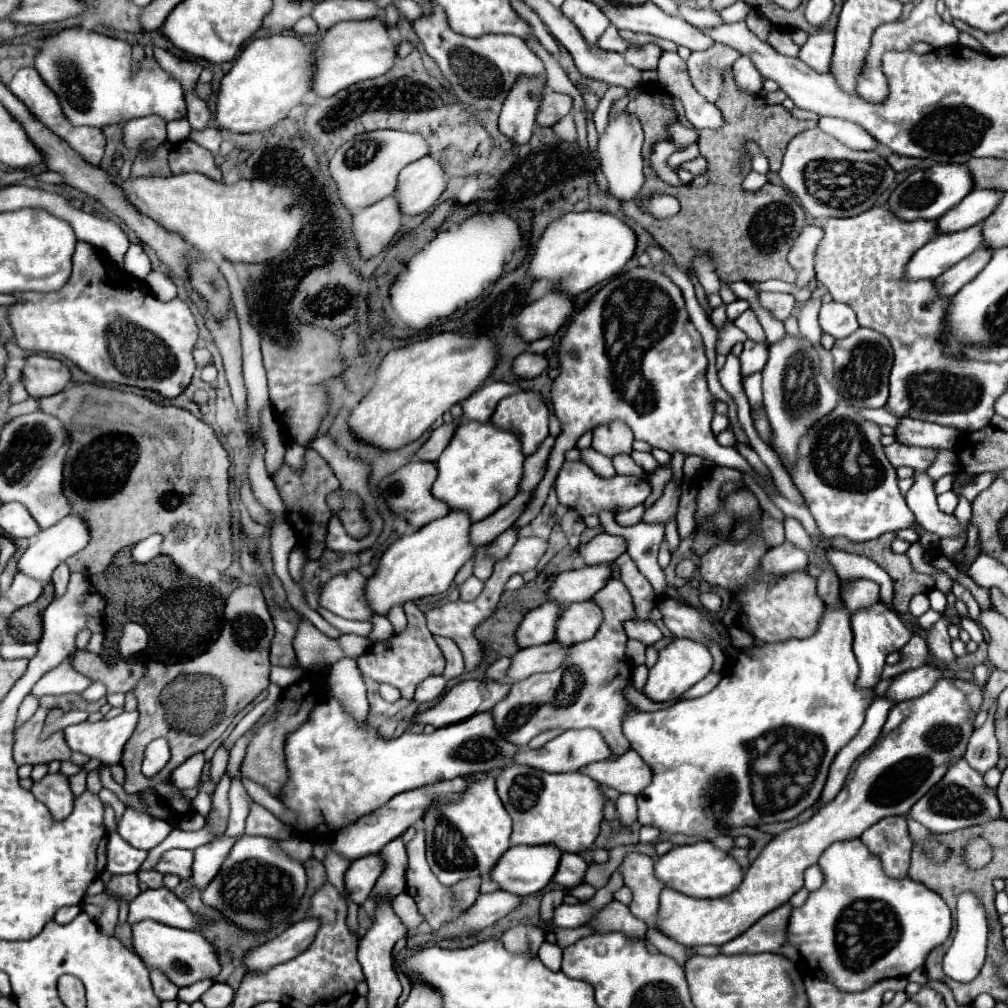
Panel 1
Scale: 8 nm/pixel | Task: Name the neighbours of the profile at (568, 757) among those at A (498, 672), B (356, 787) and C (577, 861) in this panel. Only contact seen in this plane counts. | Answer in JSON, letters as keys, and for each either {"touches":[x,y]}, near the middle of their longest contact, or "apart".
{"A":"apart","B":{"touches":[516,755]},"C":"apart"}

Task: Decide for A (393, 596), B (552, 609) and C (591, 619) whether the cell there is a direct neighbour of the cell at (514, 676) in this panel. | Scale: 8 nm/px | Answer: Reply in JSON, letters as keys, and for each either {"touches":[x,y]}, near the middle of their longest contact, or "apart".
{"A":"apart","B":{"touches":[535,645]},"C":{"touches":[560,644]}}

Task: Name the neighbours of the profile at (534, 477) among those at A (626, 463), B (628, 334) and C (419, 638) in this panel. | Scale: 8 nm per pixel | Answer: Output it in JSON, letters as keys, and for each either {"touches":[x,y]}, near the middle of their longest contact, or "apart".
{"A":"apart","B":{"touches":[545,466]},"C":"apart"}

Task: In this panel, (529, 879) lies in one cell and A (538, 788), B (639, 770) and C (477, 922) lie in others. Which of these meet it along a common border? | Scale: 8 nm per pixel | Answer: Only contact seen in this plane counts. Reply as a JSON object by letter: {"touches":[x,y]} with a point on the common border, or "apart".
{"A":{"touches":[537,845]},"B":"apart","C":{"touches":[509,892]}}

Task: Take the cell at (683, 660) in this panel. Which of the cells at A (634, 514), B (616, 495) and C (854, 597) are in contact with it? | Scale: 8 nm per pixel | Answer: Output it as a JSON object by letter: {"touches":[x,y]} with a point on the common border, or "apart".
{"A":"apart","B":"apart","C":"apart"}

